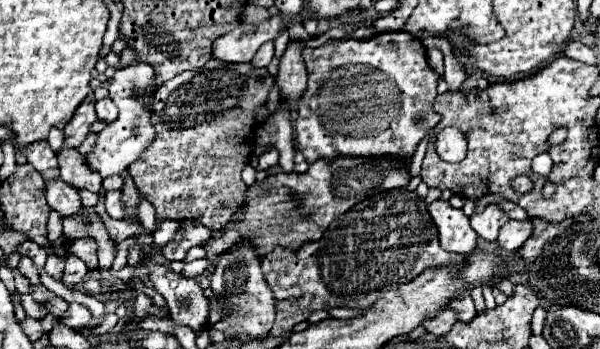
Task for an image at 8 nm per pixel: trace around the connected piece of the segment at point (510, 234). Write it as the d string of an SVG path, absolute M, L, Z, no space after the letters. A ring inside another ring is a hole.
M530 218L526 220L508 220L498 236L498 246L502 250L518 250L526 238L530 238L530 234L534 232L534 224Z

